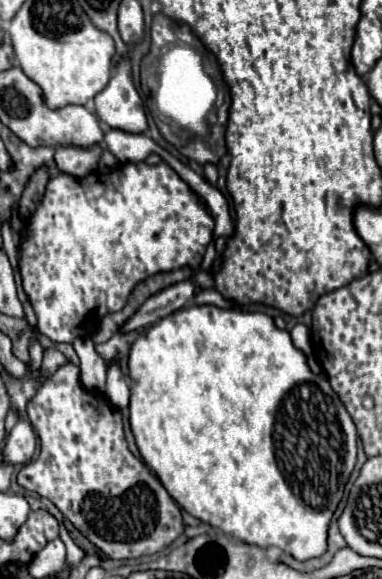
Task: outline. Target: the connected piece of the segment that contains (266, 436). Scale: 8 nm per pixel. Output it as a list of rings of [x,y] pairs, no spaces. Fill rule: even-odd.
[[[199,305],[199,307],[187,307],[173,315],[163,317],[153,327],[147,327],[139,339],[133,343],[129,353],[129,377],[131,377],[131,431],[135,435],[137,447],[147,461],[147,465],[157,473],[167,493],[193,517],[201,519],[203,523],[209,523],[217,529],[221,529],[227,535],[233,535],[235,539],[249,541],[251,545],[259,547],[281,547],[283,551],[295,557],[297,561],[307,561],[321,557],[327,551],[327,529],[331,523],[331,517],[343,499],[345,483],[349,481],[349,475],[357,463],[357,429],[347,413],[345,405],[339,401],[337,393],[331,389],[329,381],[313,375],[305,353],[299,351],[293,343],[287,331],[281,331],[273,319],[265,313],[245,313],[237,309],[217,309],[215,305]]]

